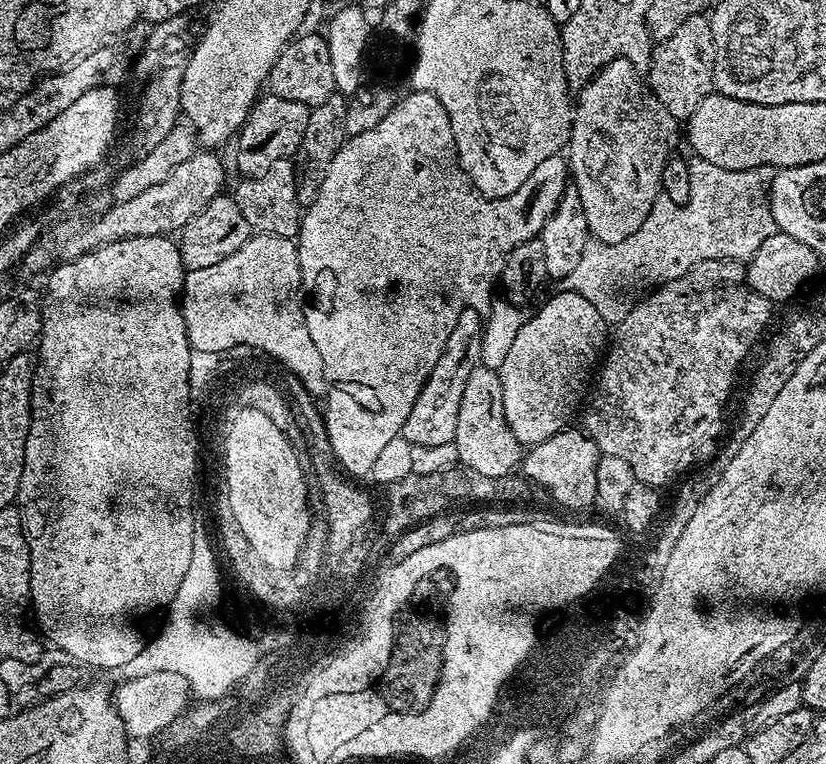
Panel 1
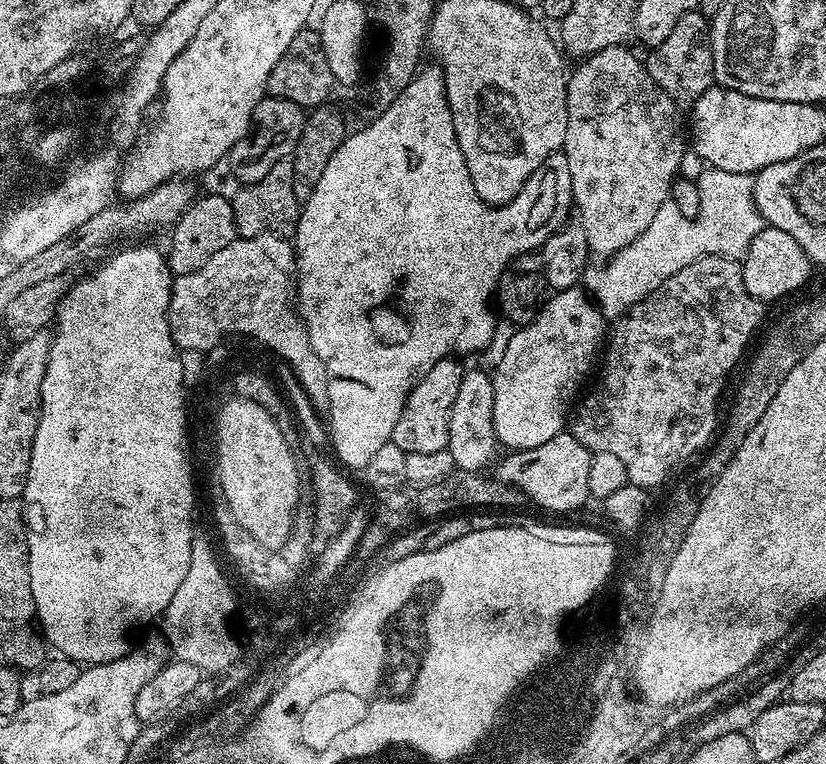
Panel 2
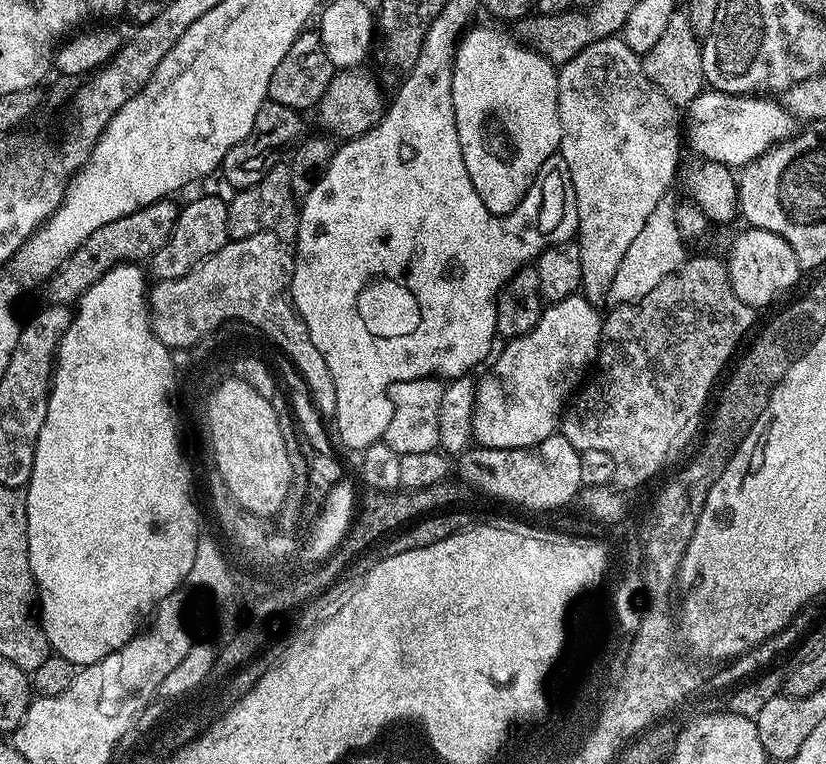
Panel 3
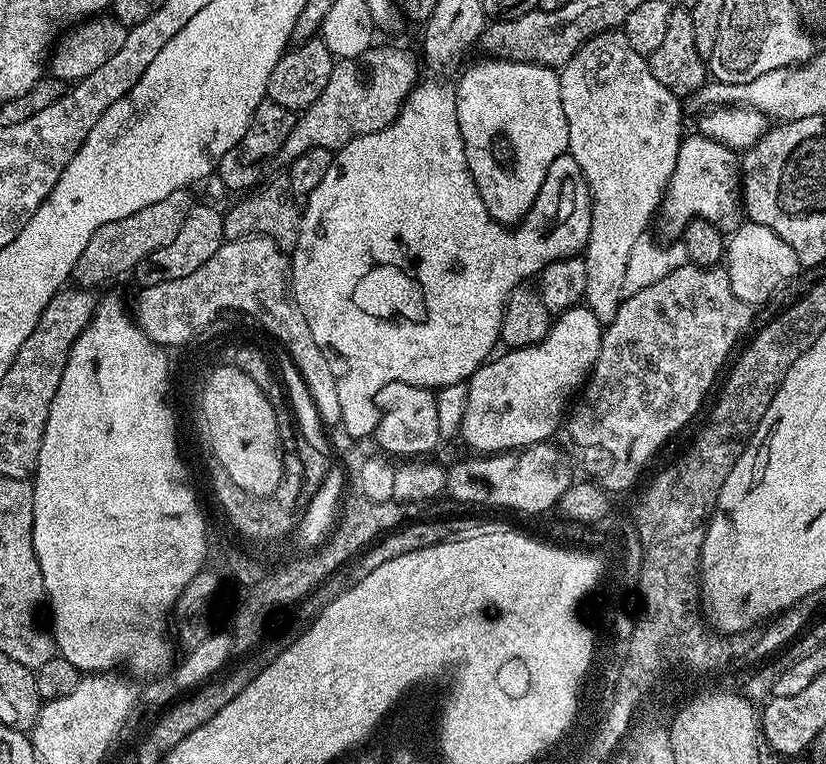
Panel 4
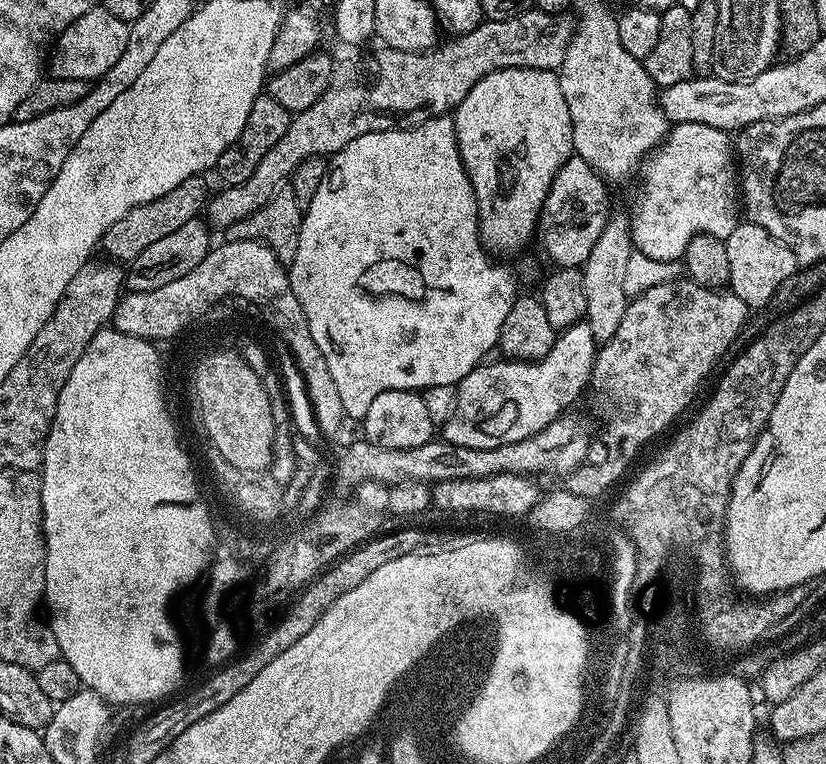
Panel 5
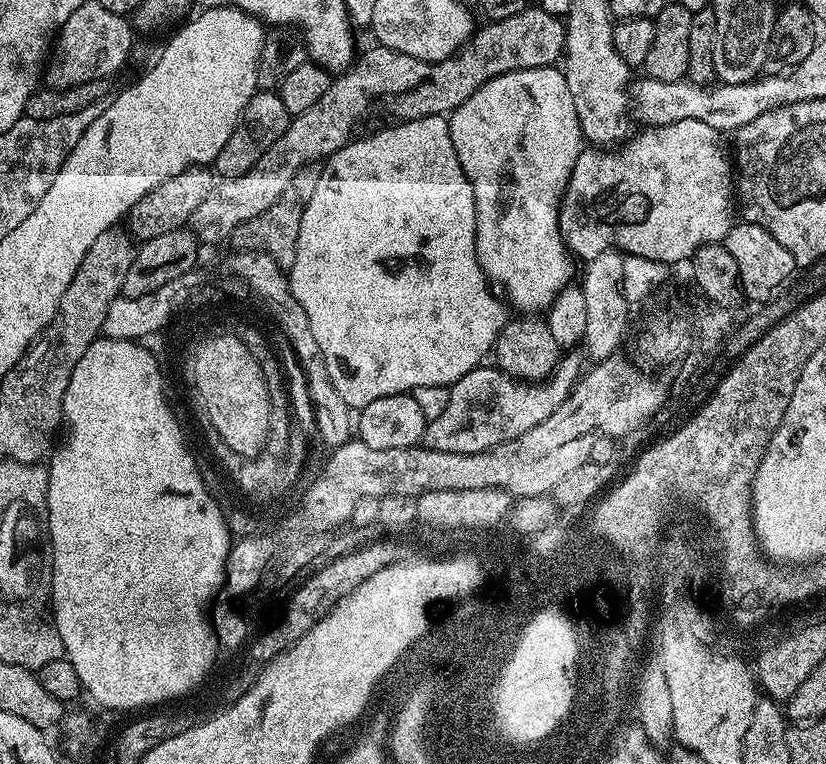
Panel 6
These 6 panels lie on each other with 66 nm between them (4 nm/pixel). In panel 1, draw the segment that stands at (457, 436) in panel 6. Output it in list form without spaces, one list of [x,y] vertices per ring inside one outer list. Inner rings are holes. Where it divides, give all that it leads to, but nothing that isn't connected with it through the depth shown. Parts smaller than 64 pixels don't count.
[[[563,291],[525,319],[498,369],[504,420],[521,446],[541,444],[569,427],[568,419],[575,414],[576,407],[578,412],[593,379],[596,355],[601,355],[610,336],[609,325],[591,302],[577,292]]]

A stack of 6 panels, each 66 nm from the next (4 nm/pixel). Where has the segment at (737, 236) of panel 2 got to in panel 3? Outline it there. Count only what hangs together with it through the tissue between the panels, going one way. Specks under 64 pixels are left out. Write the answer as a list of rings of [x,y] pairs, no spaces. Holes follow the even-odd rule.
[[[666,198],[654,206],[654,214],[646,218],[646,226],[638,233],[638,238],[634,238],[630,250],[622,258],[622,266],[618,266],[618,272],[614,276],[613,285],[610,286],[607,299],[613,305],[631,304],[632,301],[650,294],[666,274],[678,270],[686,259],[686,241],[680,235],[676,225],[676,204],[671,199]]]

